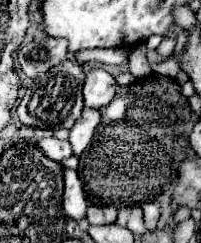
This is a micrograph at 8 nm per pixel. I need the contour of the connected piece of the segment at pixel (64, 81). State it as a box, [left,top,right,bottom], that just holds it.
[18,61,84,129]

